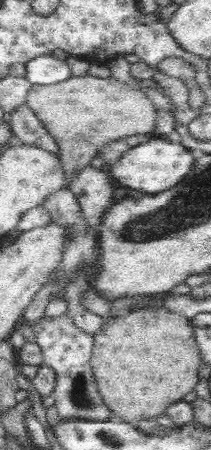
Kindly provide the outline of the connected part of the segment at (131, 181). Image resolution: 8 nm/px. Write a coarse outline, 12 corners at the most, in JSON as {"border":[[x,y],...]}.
{"border":[[151,137],[110,168],[124,188],[156,195],[176,187],[194,156]]}

